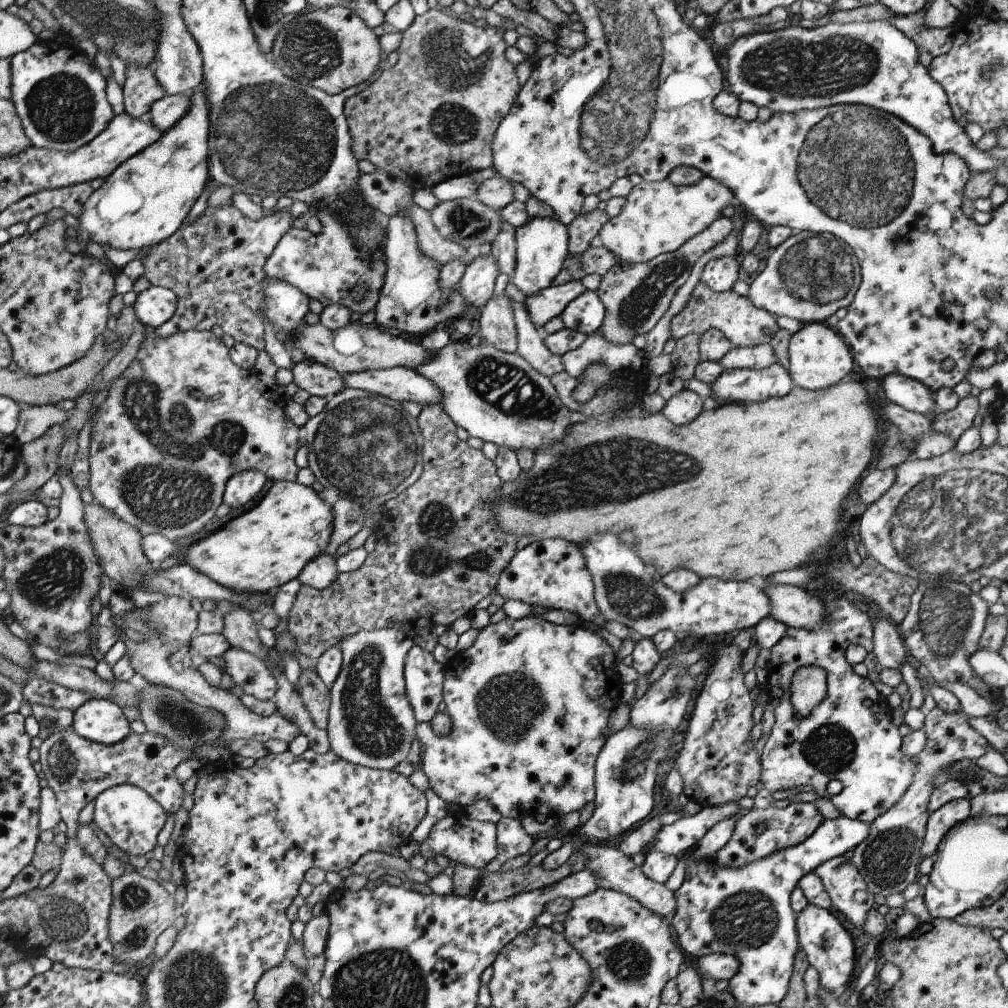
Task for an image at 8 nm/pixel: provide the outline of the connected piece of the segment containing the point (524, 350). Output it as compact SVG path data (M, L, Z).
M512 300L512 308L514 308L517 329L517 354L528 360L542 375L552 380L553 376L564 370L561 356L552 354L546 348L536 328L532 325L524 305Z

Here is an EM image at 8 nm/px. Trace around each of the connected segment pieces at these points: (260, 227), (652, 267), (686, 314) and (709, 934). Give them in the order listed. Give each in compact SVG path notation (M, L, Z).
M233 205L208 206L198 218L194 218L194 222L183 225L173 237L150 247L146 254L140 256L145 269L144 276L153 286L172 290L180 300L174 317L165 325L154 329L154 334L160 338L168 338L188 330L210 331L214 326L220 326L237 343L252 346L258 351L265 350L265 315L261 309L262 302L265 302L265 290L262 286L262 282L265 282L265 264L281 239L292 229L294 219L289 208L254 222L254 219L242 214Z
M722 216L674 252L662 254L644 263L625 263L618 259L617 263L602 276L596 291L605 304L605 321L597 332L600 332L608 342L618 346L632 344L636 336L646 336L670 308L670 302L678 289L688 280L698 259L722 243L734 228L733 220Z
M704 282L696 284L690 300L685 305L682 312L670 322L672 339L679 340L691 333L701 336L708 330L717 329L734 347L754 347L770 343L779 331L778 322L770 312L756 308L748 298L733 291L715 293L706 287Z
M840 816L834 820L825 819L801 844L770 854L764 860L752 862L742 868L712 870L710 859L696 860L696 856L690 854L686 858L684 883L674 892L676 910L670 919L679 948L688 956L698 959L712 954L732 954L740 962L738 974L729 981L728 989L734 996L736 1005L778 1005L788 993L794 960L799 950L796 915L791 908L792 890L806 874L816 870L826 860L843 856L850 849L855 850L858 844L868 838L868 834L870 826L866 822Z

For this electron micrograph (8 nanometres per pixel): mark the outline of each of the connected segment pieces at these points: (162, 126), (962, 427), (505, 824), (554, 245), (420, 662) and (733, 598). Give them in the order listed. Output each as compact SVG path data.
M190 93L166 95L152 107L146 118L150 119L160 131L166 132L173 128L186 112L189 112L190 104Z
M969 395L967 398L962 398L954 410L936 415L932 423L932 430L948 434L952 440L958 441L962 434L965 434L966 430L973 426L979 407L976 396Z
M509 817L500 818L496 832L498 854L506 860L526 854L536 841L536 837L525 832L520 820Z
M533 218L522 228L516 228L516 267L511 275L514 284L524 296L534 296L552 286L568 258L568 232L566 225L554 218Z
M413 645L407 654L404 675L405 691L418 722L431 722L443 708L443 664L436 662L433 654L426 652L421 646Z
M600 532L600 534L590 538L589 542L582 542L578 545L582 556L584 556L586 568L592 574L594 600L600 614L604 616L604 620L621 623L632 628L642 637L650 639L654 634L665 629L672 630L680 638L692 636L703 639L706 636L720 636L721 634L729 637L735 630L743 631L752 628L757 626L762 618L769 617L770 600L768 600L766 592L764 589L752 586L750 582L702 578L694 588L684 590L684 592L674 592L670 586L666 586L659 577L656 577L654 585L650 588L650 584L644 584L642 560L637 556L634 548L628 548L619 538L618 534L612 534L612 532Z

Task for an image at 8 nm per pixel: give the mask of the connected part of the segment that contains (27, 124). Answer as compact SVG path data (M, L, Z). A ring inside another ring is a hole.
M52 40L50 41L41 41L35 43L30 49L23 51L22 53L16 54L10 60L11 65L11 102L15 105L15 110L17 111L18 116L21 118L22 127L25 130L25 136L30 140L30 143L33 146L44 148L44 149L53 149L54 151L68 152L72 153L77 149L81 149L82 146L89 144L93 141L94 138L97 138L101 133L103 133L108 127L108 122L115 118L115 115L112 114L112 108L106 100L106 80L102 76L102 72L94 66L94 62L90 62L78 48L75 42L67 42L64 44L58 44Z

